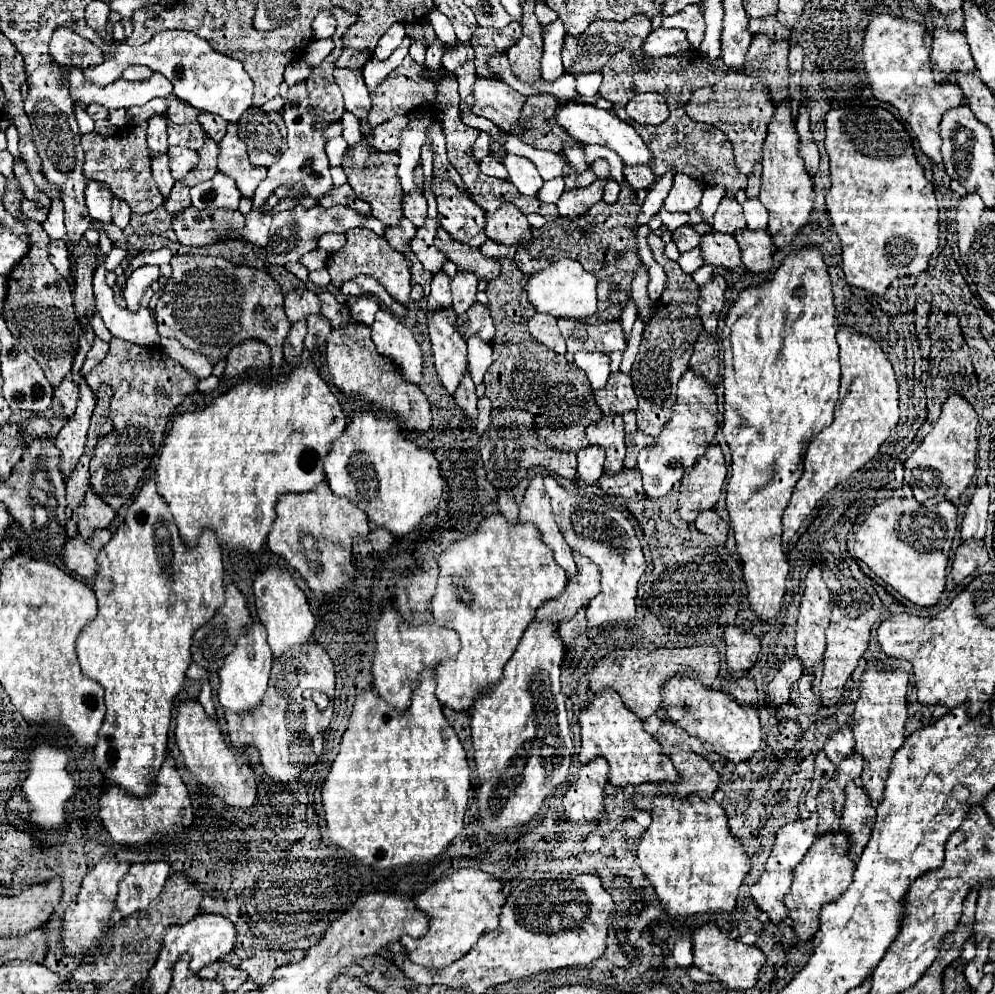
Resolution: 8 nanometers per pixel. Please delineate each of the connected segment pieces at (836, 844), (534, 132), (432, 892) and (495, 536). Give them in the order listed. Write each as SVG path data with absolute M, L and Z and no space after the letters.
M841 829L823 833L807 851L805 859L793 871L791 891L785 895L783 903L789 909L789 917L793 919L793 929L799 939L811 939L819 929L819 911L825 903L831 903L841 897L851 885L851 877L855 871L855 863L849 859L849 841Z
M553 95L527 97L525 109L521 109L521 133L515 133L523 143L553 153L563 151L563 139L569 135L555 123L555 109L559 99Z
M451 869L437 883L433 883L425 893L417 897L417 909L429 915L429 931L419 937L401 937L401 943L409 951L409 959L423 967L447 967L463 953L473 949L475 941L487 931L497 929L501 907L505 903L505 895L501 895L503 883L501 879L475 869Z
M501 513L489 515L471 535L463 535L451 543L439 555L439 577L435 595L431 599L431 613L437 621L453 627L459 633L461 649L457 657L445 659L435 669L437 699L455 711L471 711L477 693L499 681L505 663L515 653L521 635L527 629L527 623L535 617L535 609L541 603L559 597L565 583L567 575L553 559L553 551L549 551L549 545L545 545L541 539L539 529L529 523L509 523L505 517L501 517Z

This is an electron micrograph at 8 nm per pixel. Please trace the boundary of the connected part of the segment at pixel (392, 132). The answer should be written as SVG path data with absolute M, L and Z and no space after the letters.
M393 117L387 123L371 127L363 119L361 121L361 133L363 133L365 139L371 141L373 149L377 149L377 151L397 151L399 137L401 137L401 131L403 131L405 123L407 123L405 117Z

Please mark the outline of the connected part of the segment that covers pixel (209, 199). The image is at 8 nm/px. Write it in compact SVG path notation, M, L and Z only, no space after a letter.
M215 173L213 179L191 187L191 203L195 209L237 209L241 193L231 177Z

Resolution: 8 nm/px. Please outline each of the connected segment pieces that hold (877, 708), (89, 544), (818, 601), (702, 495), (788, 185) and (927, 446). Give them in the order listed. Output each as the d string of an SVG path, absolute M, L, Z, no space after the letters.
M869 665L861 677L861 691L859 699L855 701L855 713L853 713L853 735L855 735L855 751L863 757L861 785L873 801L881 801L891 759L895 751L905 743L903 729L907 721L907 701L905 701L907 683L909 683L907 671L903 669L881 671L875 665Z
M97 529L89 541L83 541L79 535L67 537L63 545L63 561L67 569L81 577L91 579L97 573L97 553L105 547L105 543L111 539L111 533L107 529Z
M813 565L805 579L805 591L799 605L795 627L795 655L809 671L825 653L825 629L831 615L831 593L821 579L821 569Z
M711 445L707 453L685 471L681 479L679 515L683 521L693 523L701 511L713 509L721 495L725 475L727 469L723 451L719 445Z
M785 99L781 101L781 105L775 107L775 113L767 125L761 165L763 165L763 183L759 199L769 211L769 233L773 237L773 243L779 249L783 249L807 223L815 199L813 181L805 171L805 163L801 161L799 155L799 137L795 131L795 121L791 117L791 99Z
M951 395L945 401L941 417L933 425L933 429L905 461L905 481L911 485L913 497L917 501L927 501L937 495L943 495L947 501L957 499L971 483L971 475L975 471L975 455L977 413L961 395Z

